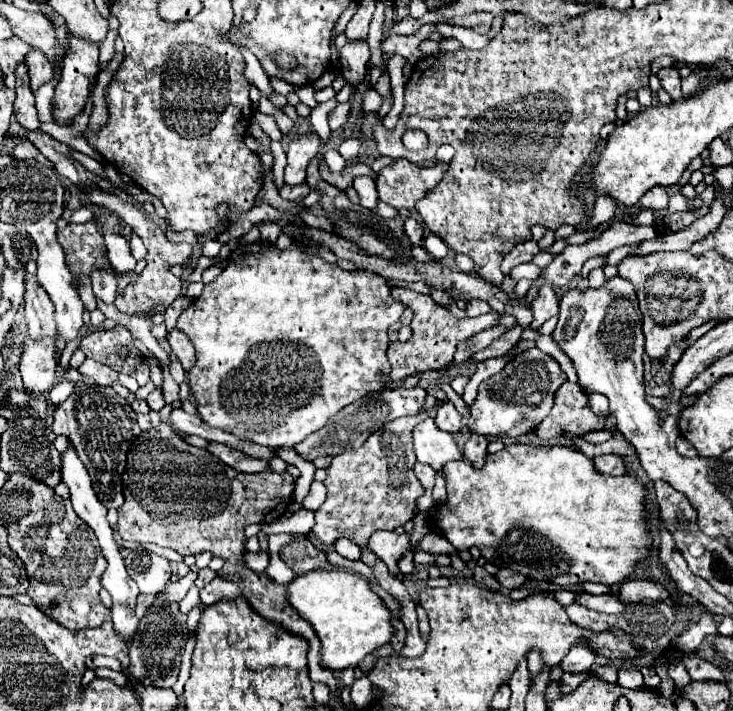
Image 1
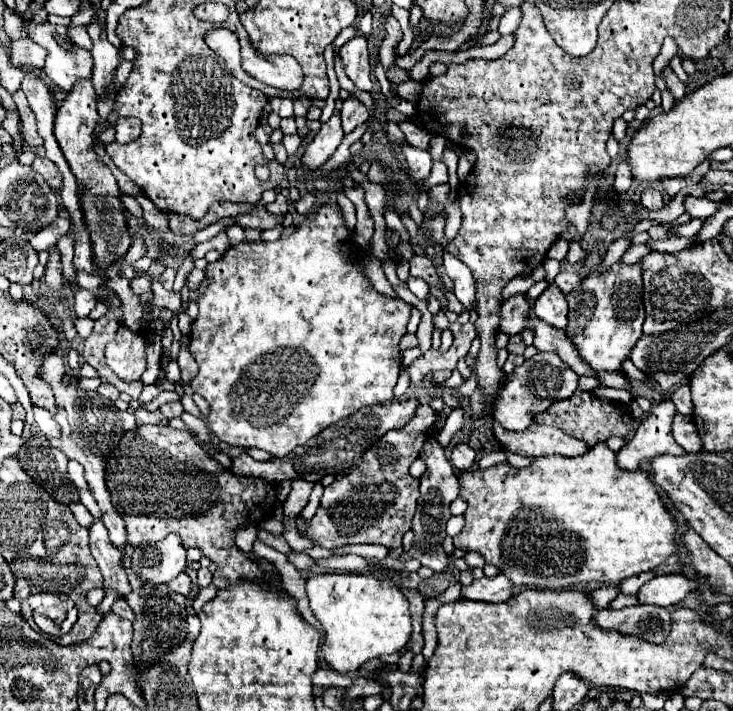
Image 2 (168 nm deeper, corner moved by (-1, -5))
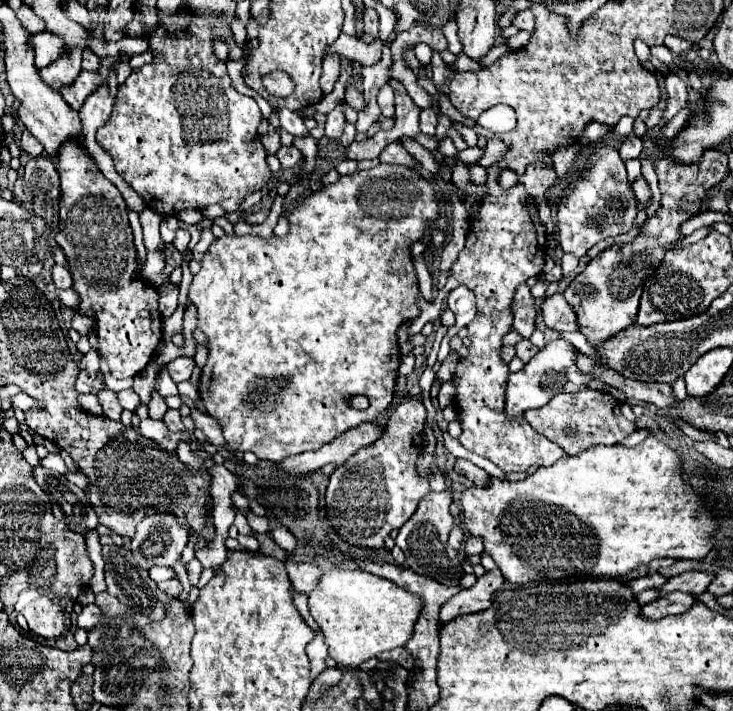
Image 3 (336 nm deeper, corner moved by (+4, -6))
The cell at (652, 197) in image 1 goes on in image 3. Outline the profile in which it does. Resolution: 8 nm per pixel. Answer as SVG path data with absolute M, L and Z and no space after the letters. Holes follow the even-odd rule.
M638 176L638 178L632 182L632 190L634 190L634 196L638 198L640 204L644 204L644 206L650 204L652 192L650 192L650 186L648 186L648 182L646 182L644 176Z

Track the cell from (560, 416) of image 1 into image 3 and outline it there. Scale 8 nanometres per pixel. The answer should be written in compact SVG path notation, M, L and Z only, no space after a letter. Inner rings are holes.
M580 390L578 394L556 394L546 406L536 410L526 410L524 418L538 434L556 442L568 456L576 456L586 448L598 444L606 444L606 446L618 444L636 430L636 426L622 416L620 406L622 404L610 394Z

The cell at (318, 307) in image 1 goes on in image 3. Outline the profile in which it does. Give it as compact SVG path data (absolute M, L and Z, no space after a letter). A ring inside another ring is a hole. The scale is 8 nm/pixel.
M376 166L370 172L354 172L352 180L350 174L340 176L338 182L320 188L318 192L312 192L306 196L296 208L288 212L288 224L290 230L286 236L270 236L270 238L260 238L260 236L222 236L216 238L204 258L202 258L202 268L198 274L194 274L188 298L196 304L198 308L198 328L206 334L208 338L208 362L202 370L200 376L200 398L204 400L206 412L216 418L224 430L224 438L230 450L234 452L254 452L260 460L272 460L272 462L282 462L284 458L292 454L302 454L308 450L318 450L320 446L332 442L340 434L344 434L350 428L356 428L362 422L374 422L378 414L382 414L394 398L394 382L398 376L398 366L400 366L400 348L398 348L398 338L396 332L398 328L420 316L420 306L418 306L418 278L416 270L412 264L410 256L410 246L426 236L430 230L430 224L434 224L440 218L438 214L438 200L436 194L426 178L418 174L414 168L406 166ZM352 396L366 396L370 400L368 410L352 410L348 406L348 400Z

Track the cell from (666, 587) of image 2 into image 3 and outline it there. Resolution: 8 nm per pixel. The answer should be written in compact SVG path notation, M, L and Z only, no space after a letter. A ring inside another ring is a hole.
M692 570L692 572L684 572L680 576L670 578L660 590L662 590L662 594L668 594L672 590L682 590L682 592L688 592L692 596L698 596L700 592L704 592L708 588L708 584L712 580L714 580L714 574L712 572Z

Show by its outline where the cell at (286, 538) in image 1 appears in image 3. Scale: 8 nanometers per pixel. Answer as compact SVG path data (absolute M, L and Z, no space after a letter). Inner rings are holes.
M404 400L386 420L382 436L358 450L346 464L338 466L326 490L328 520L338 534L354 546L382 548L394 528L400 528L416 512L418 502L430 492L426 478L416 474L416 458L422 450L426 408L420 400Z

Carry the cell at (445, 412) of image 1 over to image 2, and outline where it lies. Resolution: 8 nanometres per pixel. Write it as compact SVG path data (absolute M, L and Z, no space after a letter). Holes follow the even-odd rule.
M457 443L449 460L459 471L467 471L475 463L475 451L467 443Z

